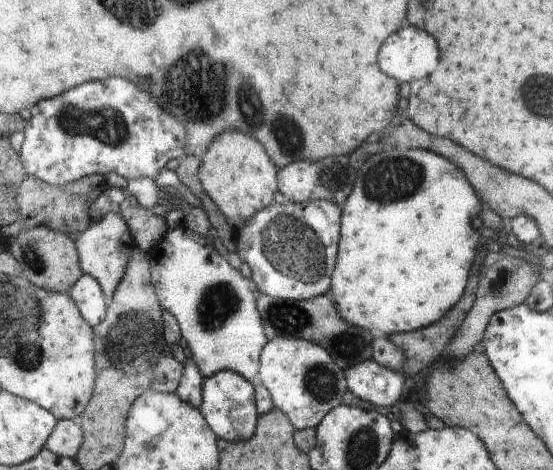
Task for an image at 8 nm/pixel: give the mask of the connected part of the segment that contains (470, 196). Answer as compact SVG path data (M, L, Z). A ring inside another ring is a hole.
M390 148L360 167L356 193L347 198L340 225L340 261L336 261L330 294L340 317L386 336L427 328L442 320L467 289L468 271L482 233L480 199L463 170L431 150Z

